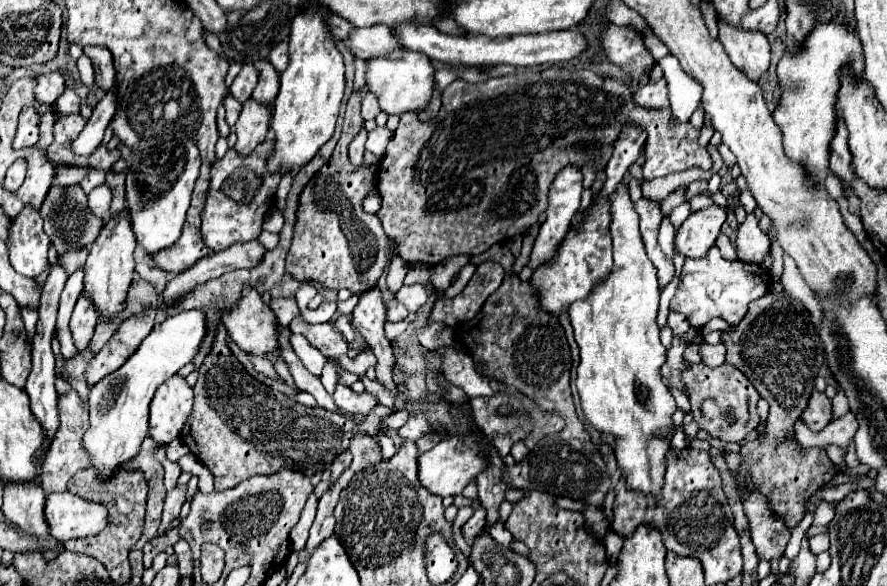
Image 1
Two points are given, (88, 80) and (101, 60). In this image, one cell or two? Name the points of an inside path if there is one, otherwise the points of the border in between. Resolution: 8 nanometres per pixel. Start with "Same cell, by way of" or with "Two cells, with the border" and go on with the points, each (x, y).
Two cells, with the border (83, 53), (86, 54), (86, 56), (88, 56), (90, 60), (92, 60), (92, 66), (94, 66), (94, 78), (96, 78), (95, 86)

